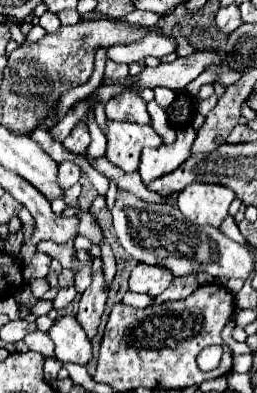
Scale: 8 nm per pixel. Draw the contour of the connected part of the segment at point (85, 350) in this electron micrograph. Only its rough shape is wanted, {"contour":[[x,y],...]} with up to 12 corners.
{"contour":[[70,314],[60,316],[48,336],[56,360],[86,366],[92,344]]}

